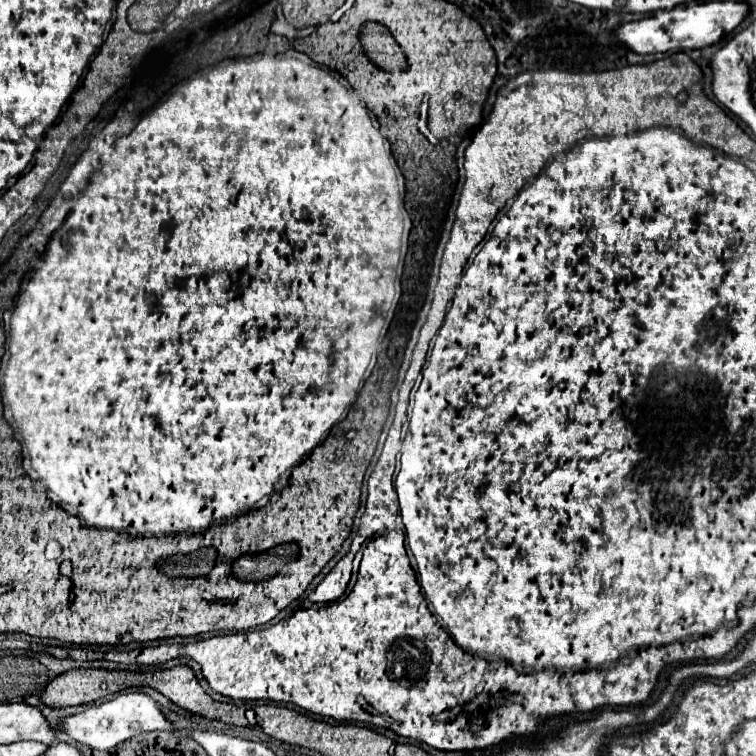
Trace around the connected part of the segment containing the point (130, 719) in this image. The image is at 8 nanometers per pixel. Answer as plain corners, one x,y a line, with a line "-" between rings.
130,692
130,694
118,694
116,698
102,702
100,706
92,706
80,714
62,718
60,730
66,732
74,742
80,742
92,750
110,750
112,746
118,746
120,742
138,736
142,732
152,732
152,730
174,732
174,726
164,718
164,714
160,714
158,704
148,694

